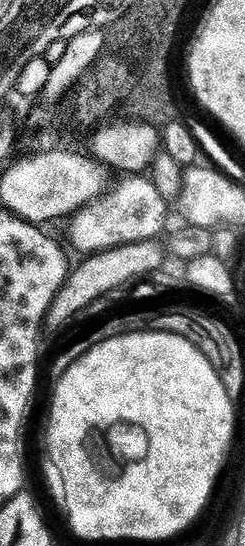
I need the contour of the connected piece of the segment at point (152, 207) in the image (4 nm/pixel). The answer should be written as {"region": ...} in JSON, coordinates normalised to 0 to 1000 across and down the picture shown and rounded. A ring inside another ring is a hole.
{"region":[[[596,324],[502,328],[514,330],[469,350],[437,348],[327,381],[282,403],[286,445],[335,471],[380,471],[478,452],[518,452],[527,445],[629,441],[657,427],[661,414],[678,408],[686,372],[653,361],[637,339]]]}

